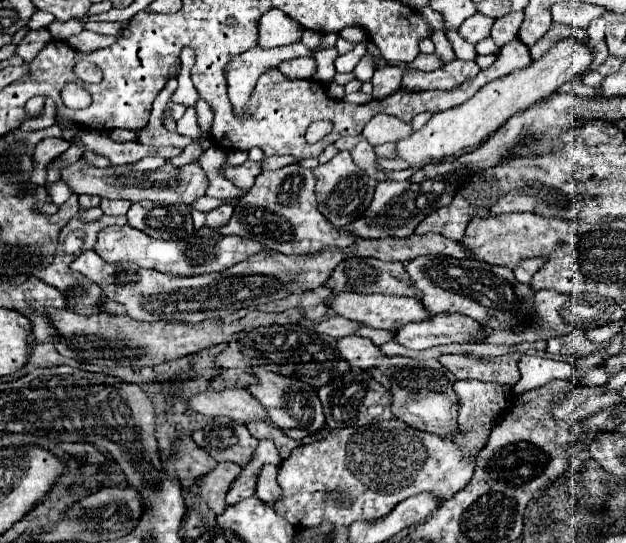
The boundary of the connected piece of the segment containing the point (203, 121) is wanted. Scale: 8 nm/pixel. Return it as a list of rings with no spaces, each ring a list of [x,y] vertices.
[[[200,98],[200,100],[196,102],[196,114],[198,114],[198,126],[202,128],[202,138],[200,138],[198,142],[200,142],[202,146],[210,148],[210,146],[212,146],[212,142],[210,142],[210,126],[212,126],[212,118],[214,118],[210,104],[206,104],[206,102]]]

